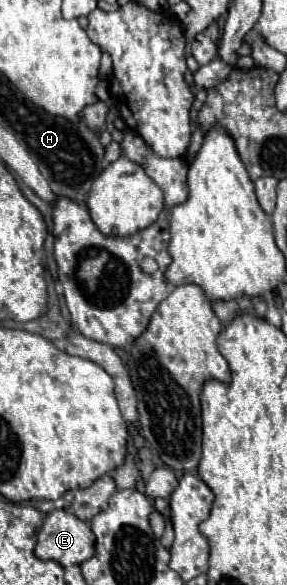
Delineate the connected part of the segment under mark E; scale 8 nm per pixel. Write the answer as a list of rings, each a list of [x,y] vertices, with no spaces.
[[[54,509],[46,515],[38,531],[36,557],[58,561],[62,567],[72,567],[88,561],[94,555],[94,533],[86,521],[80,521],[66,509]]]

